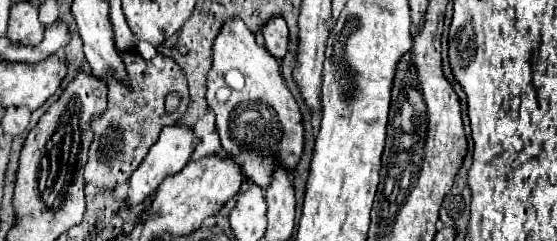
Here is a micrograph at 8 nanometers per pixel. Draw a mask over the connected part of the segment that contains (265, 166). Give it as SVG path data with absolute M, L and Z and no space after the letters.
M272 16L264 26L262 26L262 36L264 36L264 46L260 46L254 38L254 34L248 30L248 26L242 20L226 20L214 38L212 46L212 68L208 72L208 92L206 100L208 106L216 114L216 128L220 134L222 148L236 158L236 162L242 168L242 174L254 180L260 188L268 188L270 176L274 170L274 164L280 162L288 170L294 170L298 158L302 156L302 116L296 100L292 98L290 90L286 88L282 76L280 76L280 66L276 60L282 60L286 50L288 50L288 28L282 16Z

